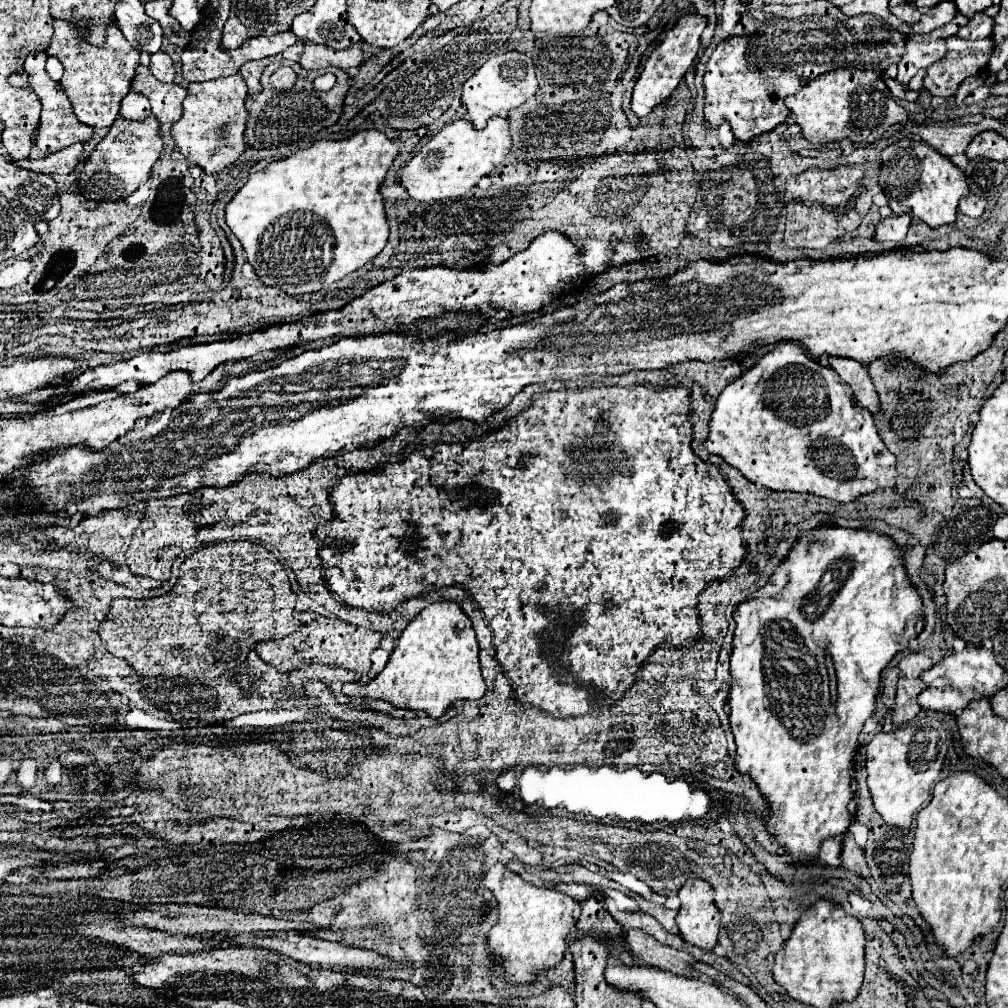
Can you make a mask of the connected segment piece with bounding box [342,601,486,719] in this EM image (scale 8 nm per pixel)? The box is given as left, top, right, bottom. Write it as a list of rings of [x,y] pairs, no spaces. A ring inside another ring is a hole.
[[[452,601],[424,607],[424,611],[420,611],[420,615],[416,615],[402,631],[388,665],[368,683],[344,683],[342,691],[356,697],[386,699],[396,707],[412,711],[424,709],[434,719],[458,699],[480,699],[486,691],[486,683],[480,673],[478,641],[468,615],[464,615],[460,605]]]

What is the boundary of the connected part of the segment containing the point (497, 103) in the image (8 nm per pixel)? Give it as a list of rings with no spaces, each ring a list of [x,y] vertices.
[[[508,51],[486,61],[464,85],[462,85],[462,103],[468,109],[470,121],[476,129],[484,129],[488,119],[494,115],[506,115],[518,105],[526,103],[538,89],[534,75],[532,59],[520,51]]]

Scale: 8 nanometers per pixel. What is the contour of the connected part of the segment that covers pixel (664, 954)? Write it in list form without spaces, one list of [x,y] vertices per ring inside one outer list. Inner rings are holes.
[[[626,929],[624,933],[626,933],[626,941],[628,941],[632,955],[638,957],[640,961],[656,965],[664,971],[672,971],[676,975],[692,975],[694,979],[702,977],[702,973],[694,969],[694,965],[698,961],[692,955],[666,947],[666,945],[658,943],[654,937],[650,937],[638,929]]]

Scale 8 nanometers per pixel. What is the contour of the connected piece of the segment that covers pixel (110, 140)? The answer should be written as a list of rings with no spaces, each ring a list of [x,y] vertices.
[[[150,115],[146,121],[136,123],[118,117],[108,135],[95,148],[96,151],[92,151],[85,160],[84,171],[76,183],[78,191],[86,199],[94,201],[122,201],[148,181],[150,167],[160,157],[162,137],[158,133],[158,119]]]

